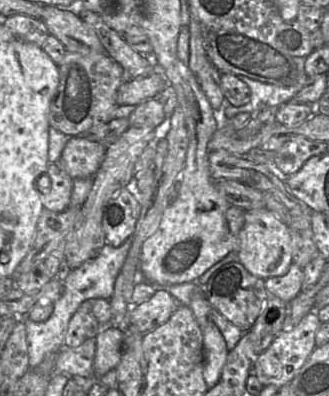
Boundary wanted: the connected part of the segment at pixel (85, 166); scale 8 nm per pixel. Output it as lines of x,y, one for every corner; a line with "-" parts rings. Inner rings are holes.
71,137
61,154
61,163
74,180
94,177
101,167
107,147
101,142
90,141
84,137

